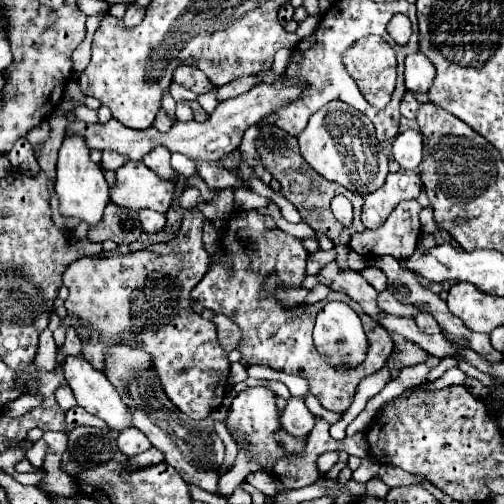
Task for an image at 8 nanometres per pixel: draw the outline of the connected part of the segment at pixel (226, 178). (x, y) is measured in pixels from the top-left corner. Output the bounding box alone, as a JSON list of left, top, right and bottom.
[196,163,242,191]

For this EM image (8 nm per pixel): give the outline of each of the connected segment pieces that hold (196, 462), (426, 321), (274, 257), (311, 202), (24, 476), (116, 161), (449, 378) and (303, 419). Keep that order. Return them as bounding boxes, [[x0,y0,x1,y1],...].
[[104,345,224,493],[416,311,442,335],[190,209,394,415],[258,125,366,245],[12,471,46,485],[102,151,128,171],[422,367,464,391],[280,397,316,437]]

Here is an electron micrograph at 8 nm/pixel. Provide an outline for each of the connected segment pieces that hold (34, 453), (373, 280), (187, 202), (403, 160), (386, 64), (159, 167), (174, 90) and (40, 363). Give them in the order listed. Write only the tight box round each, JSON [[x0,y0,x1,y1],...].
[[24,439,46,467],[360,265,386,291],[180,188,200,209],[392,131,422,171],[344,37,396,109],[144,147,174,179],[169,82,197,101],[34,329,56,371]]

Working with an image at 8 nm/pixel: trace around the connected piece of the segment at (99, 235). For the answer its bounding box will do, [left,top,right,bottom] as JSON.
[88,205,142,243]

